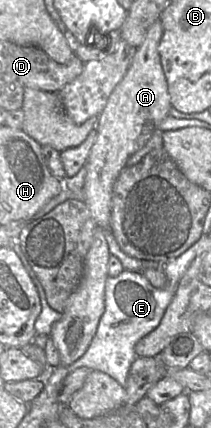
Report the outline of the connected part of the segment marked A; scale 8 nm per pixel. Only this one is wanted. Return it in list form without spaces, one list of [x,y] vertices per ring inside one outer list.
[[[158,19],[150,26],[144,41],[136,49],[126,74],[109,96],[96,124],[97,137],[85,163],[86,176],[82,190],[84,192],[84,203],[88,207],[97,226],[102,229],[110,229],[112,190],[119,173],[126,166],[128,158],[146,144],[159,123],[169,114],[171,107],[170,96],[158,52],[158,45],[162,34],[162,23]]]

